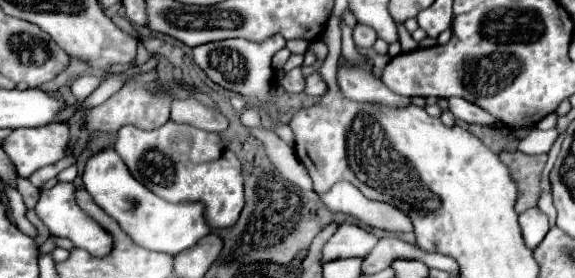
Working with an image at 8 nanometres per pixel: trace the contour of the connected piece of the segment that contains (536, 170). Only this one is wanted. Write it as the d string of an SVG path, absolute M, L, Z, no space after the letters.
M502 151L500 159L502 163L508 165L510 173L518 183L516 211L522 213L530 207L536 207L542 193L540 179L542 179L542 169L546 165L548 155L526 155L520 151Z

